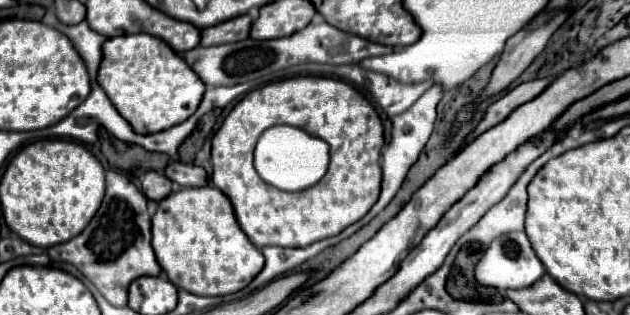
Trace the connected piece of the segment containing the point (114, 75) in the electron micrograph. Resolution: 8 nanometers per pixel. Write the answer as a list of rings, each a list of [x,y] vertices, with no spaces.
[[[146,33],[122,35],[106,39],[102,49],[104,59],[100,63],[98,83],[136,133],[158,133],[194,115],[206,93],[206,85],[198,81],[194,69],[164,41]]]

